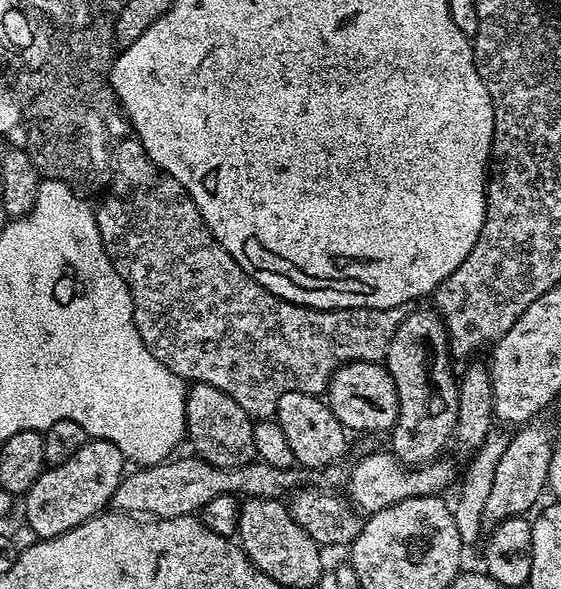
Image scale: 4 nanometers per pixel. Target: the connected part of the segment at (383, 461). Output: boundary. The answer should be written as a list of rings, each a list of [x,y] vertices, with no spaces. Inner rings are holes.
[[[383,449],[365,456],[352,471],[349,471],[345,479],[345,488],[347,487],[346,494],[350,502],[360,512],[374,513],[389,505],[397,505],[409,497],[439,495],[454,479],[455,467],[447,457],[440,457],[434,463],[424,463],[422,467],[412,467],[402,463],[390,450]]]

